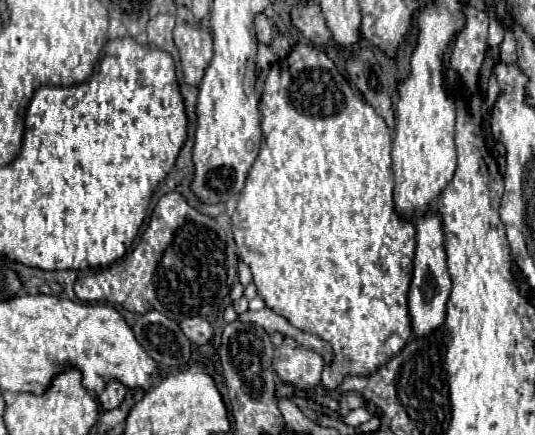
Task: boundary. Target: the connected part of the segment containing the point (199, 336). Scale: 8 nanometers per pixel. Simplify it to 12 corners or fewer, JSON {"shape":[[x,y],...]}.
{"shape":[[200,318],[178,322],[192,344],[206,344],[214,332]]}

